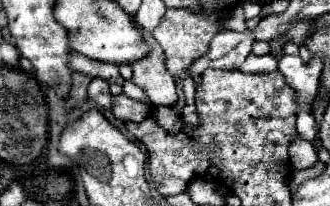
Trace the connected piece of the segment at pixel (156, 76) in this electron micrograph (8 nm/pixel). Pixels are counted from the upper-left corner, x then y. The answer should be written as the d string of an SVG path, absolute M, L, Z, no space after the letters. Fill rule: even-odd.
M145 32L143 36L147 38L147 44L153 50L147 58L143 58L143 62L131 64L133 84L137 84L145 92L153 106L175 106L179 96L175 90L175 82L165 68L163 48L155 42L153 36L149 36L149 32Z

